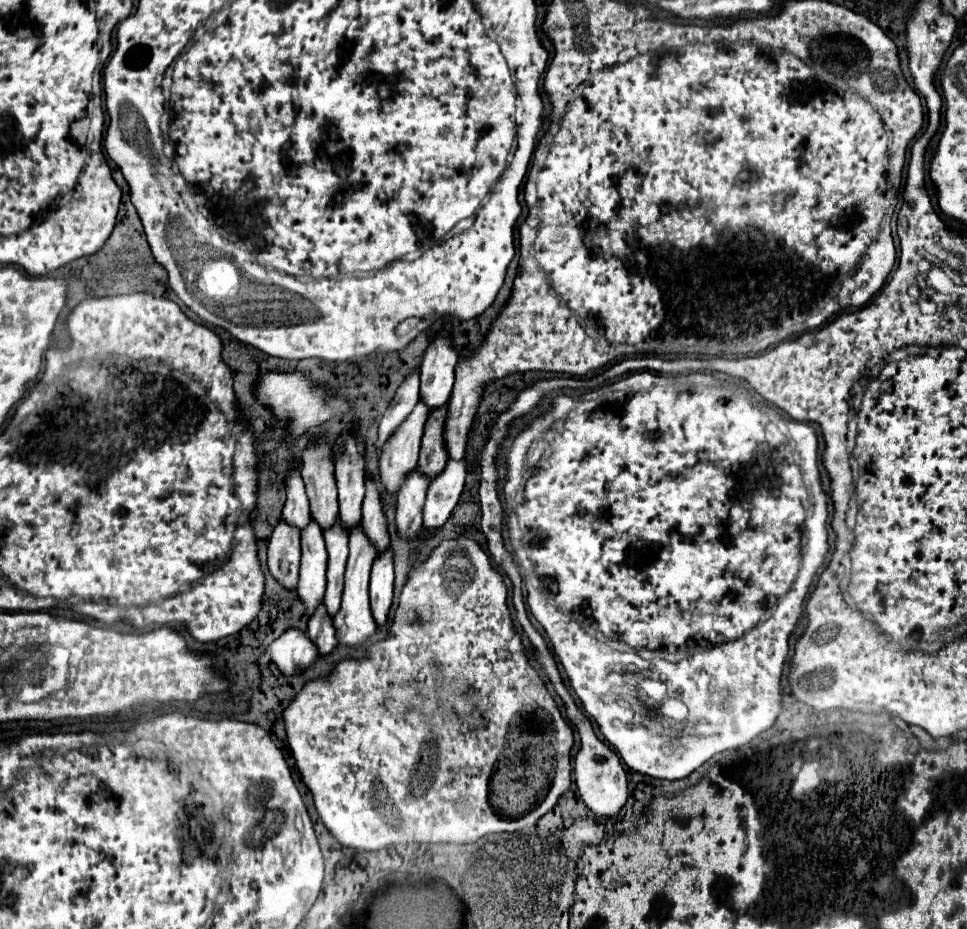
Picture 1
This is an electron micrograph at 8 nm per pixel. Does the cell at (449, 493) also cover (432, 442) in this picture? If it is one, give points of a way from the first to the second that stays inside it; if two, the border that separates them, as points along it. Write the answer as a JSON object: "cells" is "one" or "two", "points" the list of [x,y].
{"cells":"two","points":[[429,481],[436,479],[444,471],[445,465],[448,463],[449,459]]}

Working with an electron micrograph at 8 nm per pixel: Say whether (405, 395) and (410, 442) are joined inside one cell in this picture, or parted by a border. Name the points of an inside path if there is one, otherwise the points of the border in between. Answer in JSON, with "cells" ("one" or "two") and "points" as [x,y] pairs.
{"cells":"two","points":[[379,459],[389,437],[392,437],[392,434],[408,419],[412,410],[421,403]]}

